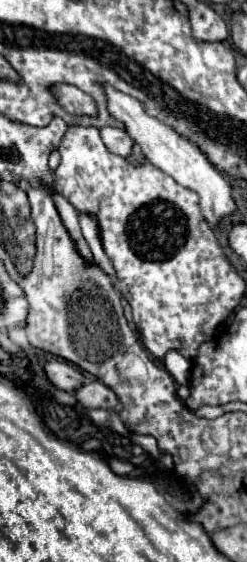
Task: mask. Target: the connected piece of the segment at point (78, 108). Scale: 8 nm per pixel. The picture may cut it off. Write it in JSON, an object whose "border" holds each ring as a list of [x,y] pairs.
{"border":[[[57,83],[57,85],[51,85],[51,91],[53,91],[57,103],[67,113],[71,113],[71,115],[91,115],[91,117],[97,115],[97,105],[81,89],[77,89],[69,83]]]}

